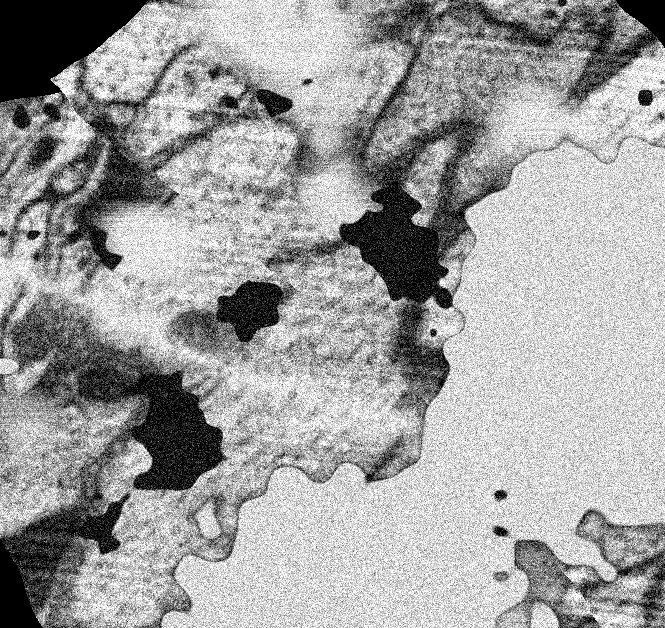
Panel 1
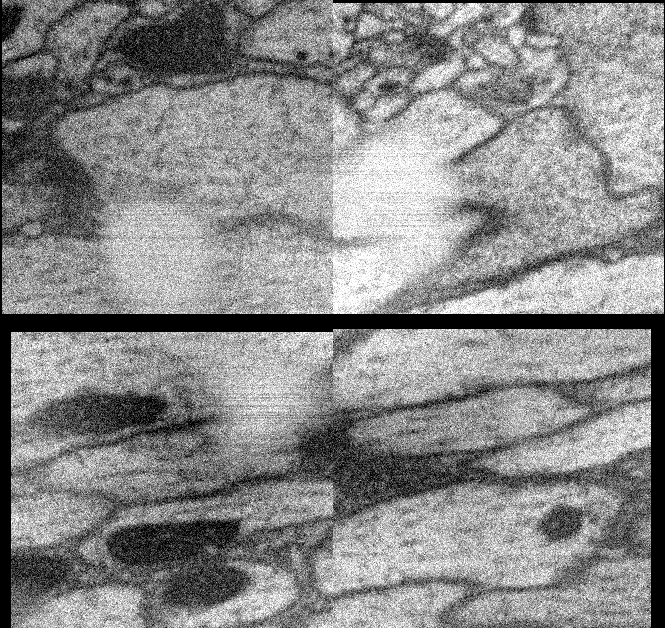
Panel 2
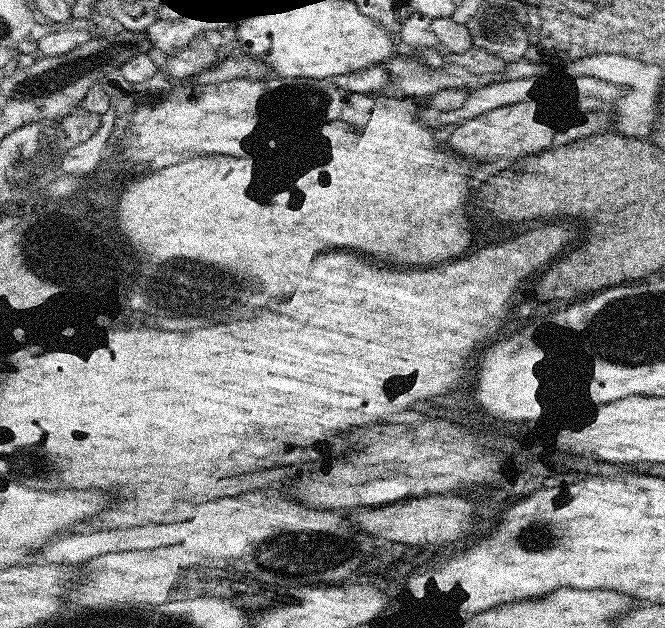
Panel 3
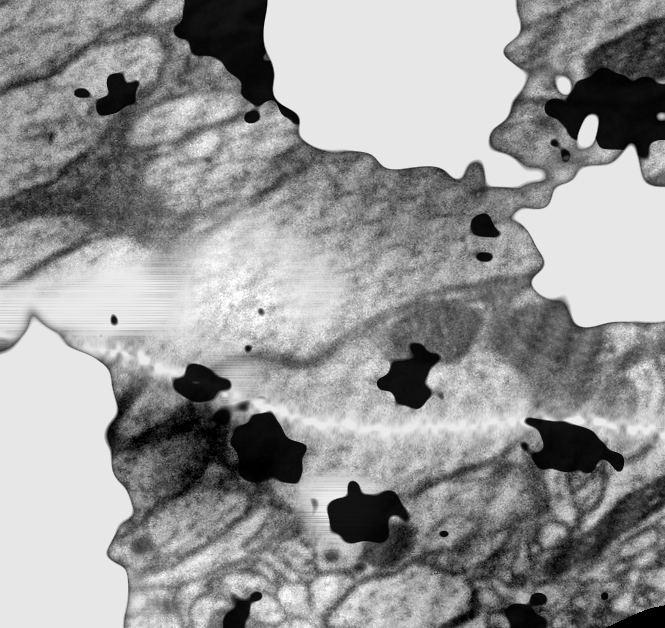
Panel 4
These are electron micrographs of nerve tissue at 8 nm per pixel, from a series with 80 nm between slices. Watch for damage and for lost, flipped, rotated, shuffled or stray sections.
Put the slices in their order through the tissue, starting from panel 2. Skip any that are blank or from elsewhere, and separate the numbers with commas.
2, 1, 4, 3

